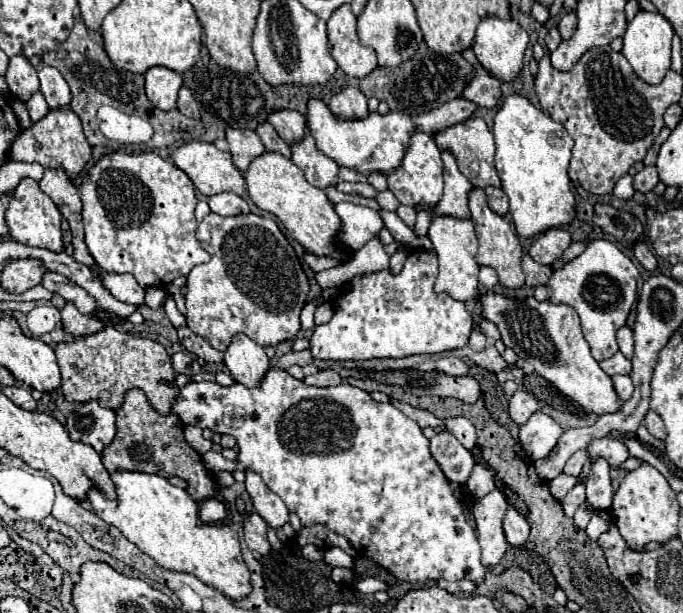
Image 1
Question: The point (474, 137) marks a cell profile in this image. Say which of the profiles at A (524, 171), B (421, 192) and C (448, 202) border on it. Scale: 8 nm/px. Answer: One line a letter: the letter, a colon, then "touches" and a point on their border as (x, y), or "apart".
A: touches (494, 157)
B: touches (436, 143)
C: touches (458, 165)

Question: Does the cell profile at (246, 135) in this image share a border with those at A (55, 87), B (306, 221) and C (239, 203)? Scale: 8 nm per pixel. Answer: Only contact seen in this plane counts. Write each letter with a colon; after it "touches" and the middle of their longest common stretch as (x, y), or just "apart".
A: apart
B: touches (252, 159)
C: apart

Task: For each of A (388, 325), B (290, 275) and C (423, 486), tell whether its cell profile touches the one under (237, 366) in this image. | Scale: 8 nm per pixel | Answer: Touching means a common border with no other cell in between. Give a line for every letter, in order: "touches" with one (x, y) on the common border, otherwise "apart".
A: apart
B: touches (248, 336)
C: touches (252, 386)

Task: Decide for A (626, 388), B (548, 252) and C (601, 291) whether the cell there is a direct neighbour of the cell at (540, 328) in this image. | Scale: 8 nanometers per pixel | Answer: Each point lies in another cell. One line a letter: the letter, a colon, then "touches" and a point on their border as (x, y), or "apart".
A: touches (615, 390)
B: apart
C: touches (579, 325)

